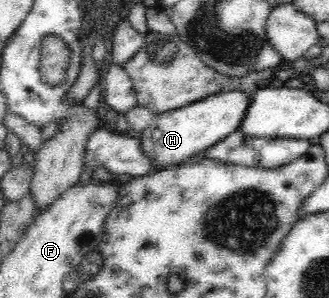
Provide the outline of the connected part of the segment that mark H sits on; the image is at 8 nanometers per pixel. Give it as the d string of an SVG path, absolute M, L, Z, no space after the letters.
M226 90L225 93L211 94L207 99L203 98L202 101L183 108L157 114L153 121L140 131L141 149L152 161L152 165L168 168L181 164L239 130L251 100L252 95L244 90Z

